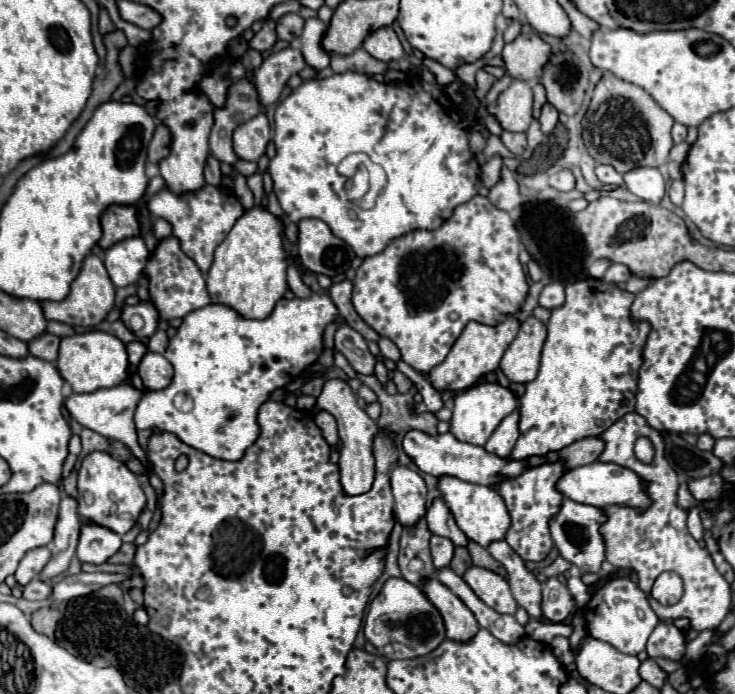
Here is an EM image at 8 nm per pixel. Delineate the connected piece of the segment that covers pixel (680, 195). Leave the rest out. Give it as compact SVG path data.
M674 180L668 194L670 194L670 200L672 200L676 206L680 206L682 200L684 200L684 184L682 184L682 180Z

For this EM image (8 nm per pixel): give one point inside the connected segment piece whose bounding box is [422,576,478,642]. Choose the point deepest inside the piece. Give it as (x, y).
(460, 623)

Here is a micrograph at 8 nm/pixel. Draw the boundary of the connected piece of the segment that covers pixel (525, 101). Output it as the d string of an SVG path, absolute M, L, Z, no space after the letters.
M502 76L484 98L490 116L508 132L526 132L532 122L532 88L528 82Z

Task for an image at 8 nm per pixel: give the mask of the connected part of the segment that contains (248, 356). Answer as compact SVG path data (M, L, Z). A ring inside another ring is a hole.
M316 292L310 298L282 298L266 320L246 320L234 310L228 310L228 306L216 304L194 310L184 318L182 326L164 352L166 360L174 368L172 384L164 390L144 392L134 414L136 428L170 432L184 444L218 460L240 460L246 448L250 448L260 436L258 408L270 400L274 390L284 388L292 380L292 374L304 374L320 358L324 350L324 328L336 316L338 308L324 292Z

